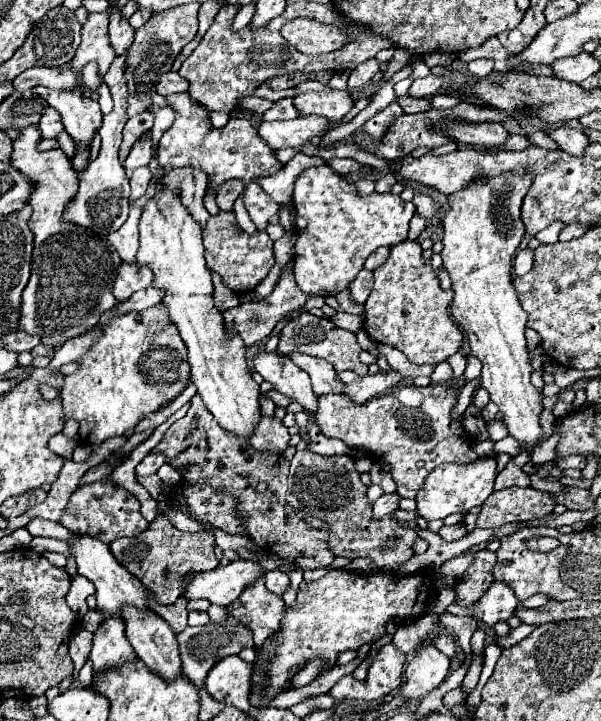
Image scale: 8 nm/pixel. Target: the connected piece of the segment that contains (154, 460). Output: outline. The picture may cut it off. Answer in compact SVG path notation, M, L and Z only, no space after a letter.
M150 452L138 466L136 466L136 474L140 476L150 476L150 474L156 474L156 470L166 462L166 458L162 454L154 454Z

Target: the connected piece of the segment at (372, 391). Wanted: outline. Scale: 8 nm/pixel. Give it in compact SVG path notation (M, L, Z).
M394 370L382 374L382 372L376 372L374 376L366 376L366 378L360 378L358 374L354 372L342 372L338 374L338 380L344 384L344 392L354 404L362 404L362 402L368 402L370 398L374 398L376 394L396 386L402 376Z

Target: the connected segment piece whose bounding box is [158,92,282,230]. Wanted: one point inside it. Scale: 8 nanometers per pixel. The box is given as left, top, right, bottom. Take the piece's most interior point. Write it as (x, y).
(236, 151)

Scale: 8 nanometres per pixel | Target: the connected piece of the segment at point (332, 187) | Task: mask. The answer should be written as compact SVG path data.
M330 166L304 170L294 188L296 234L294 276L302 292L312 296L334 296L348 288L362 270L364 260L380 246L396 246L408 238L408 222L416 208L394 194L360 196L356 186L340 178Z

